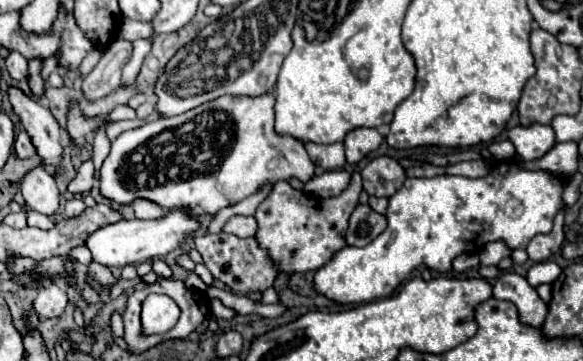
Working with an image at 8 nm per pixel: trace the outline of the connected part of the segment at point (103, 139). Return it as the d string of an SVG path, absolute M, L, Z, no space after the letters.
M103 127L93 137L93 163L95 163L95 171L99 171L99 165L103 163L103 157L107 155L107 149L109 149L109 139L107 139L105 127Z

